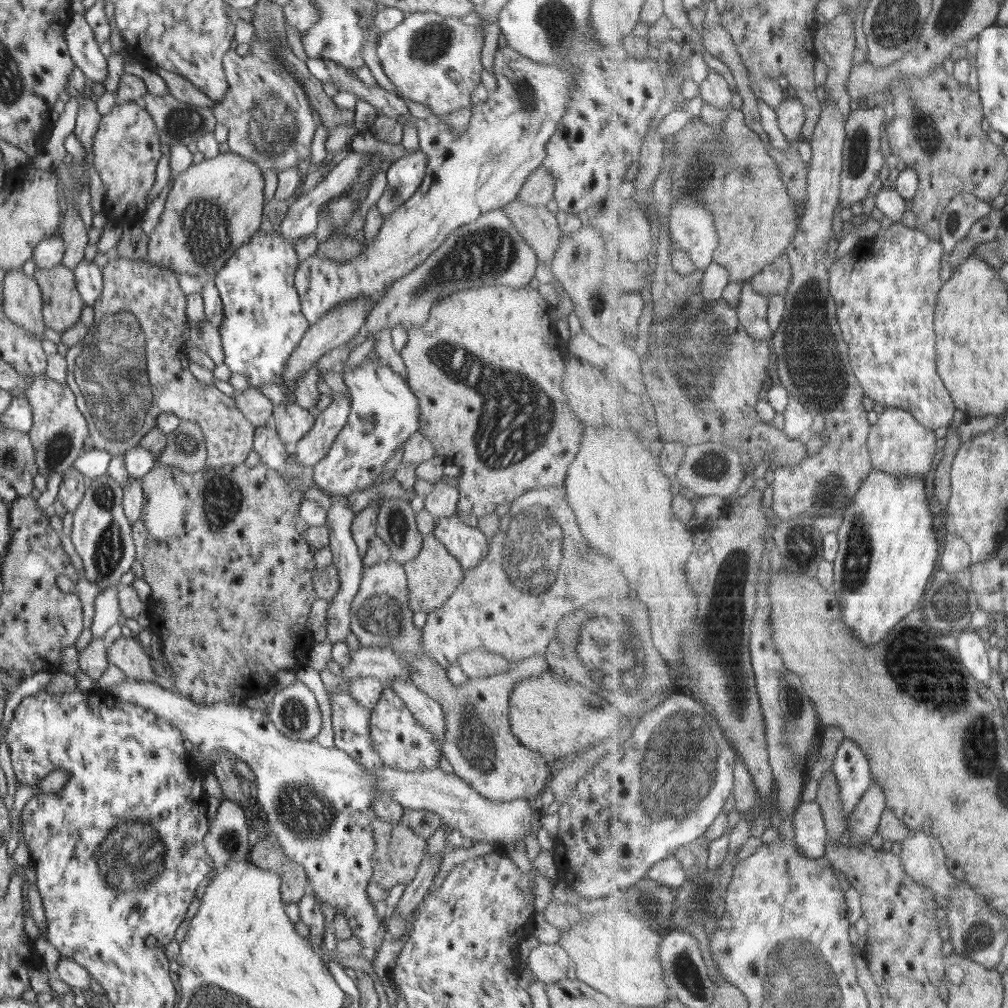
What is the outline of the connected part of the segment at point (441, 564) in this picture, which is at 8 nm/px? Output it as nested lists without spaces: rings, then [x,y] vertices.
[[[433,534],[423,536],[423,545],[416,558],[403,565],[407,574],[408,604],[413,612],[432,612],[442,607],[463,579],[463,568],[455,556]]]

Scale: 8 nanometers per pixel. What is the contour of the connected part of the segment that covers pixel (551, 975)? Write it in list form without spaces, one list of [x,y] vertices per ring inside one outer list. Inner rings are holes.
[[[540,944],[530,952],[527,964],[535,980],[546,984],[565,979],[571,966],[568,954],[558,944]]]

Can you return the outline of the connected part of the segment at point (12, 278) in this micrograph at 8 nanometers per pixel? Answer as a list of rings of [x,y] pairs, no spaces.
[[[21,268],[6,272],[2,282],[3,312],[29,334],[45,338],[43,298],[34,277],[28,277]]]

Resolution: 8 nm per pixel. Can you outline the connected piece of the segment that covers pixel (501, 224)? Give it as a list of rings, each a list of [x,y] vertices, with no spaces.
[[[503,209],[482,213],[474,222],[452,231],[424,262],[394,281],[386,296],[370,311],[367,323],[348,343],[354,349],[369,334],[376,336],[384,327],[392,330],[396,325],[404,325],[408,329],[412,325],[420,325],[429,317],[430,309],[438,299],[462,289],[494,285],[517,289],[528,285],[535,277],[538,257]]]

